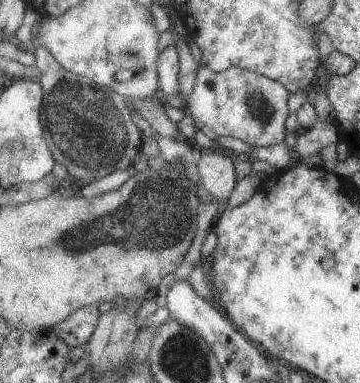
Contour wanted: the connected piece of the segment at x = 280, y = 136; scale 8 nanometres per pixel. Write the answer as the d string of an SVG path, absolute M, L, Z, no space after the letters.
M203 65L198 69L195 85L191 95L185 101L185 110L193 118L197 129L203 131L207 141L216 141L218 137L229 135L252 146L274 146L285 141L287 137L286 119L289 115L289 91L281 83L260 76L254 71L231 66L228 70L215 73Z

